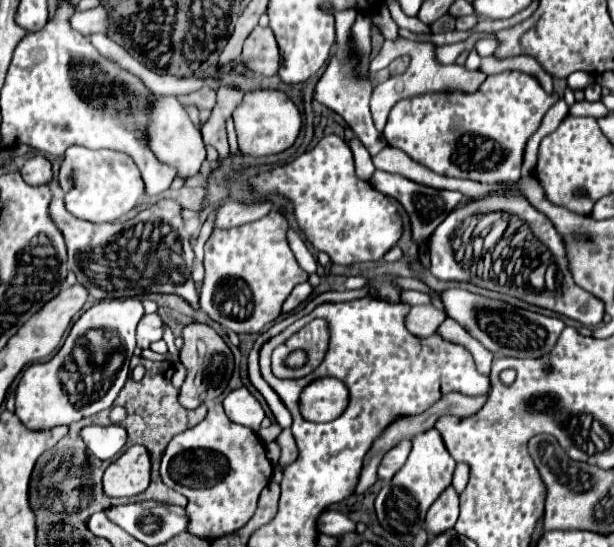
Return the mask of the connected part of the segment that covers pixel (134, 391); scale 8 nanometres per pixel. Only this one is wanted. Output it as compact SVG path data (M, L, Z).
M134 356L130 360L130 368L142 364L146 368L146 374L140 382L136 380L128 380L126 386L120 390L120 396L116 398L116 404L114 406L124 406L128 410L128 418L122 422L122 426L126 428L128 432L128 442L126 446L134 446L134 444L140 444L140 446L146 446L148 452L150 452L150 458L152 458L152 482L146 490L146 500L156 500L156 502L168 502L168 504L178 504L178 506L186 506L188 500L186 496L178 494L178 492L172 492L168 490L168 486L162 484L160 480L160 474L158 474L158 466L160 466L160 456L166 448L166 444L172 440L172 436L196 426L198 422L204 420L206 416L206 406L198 406L196 410L188 410L184 406L178 404L178 390L172 386L170 378L174 374L174 364L172 362L150 362L142 356Z

